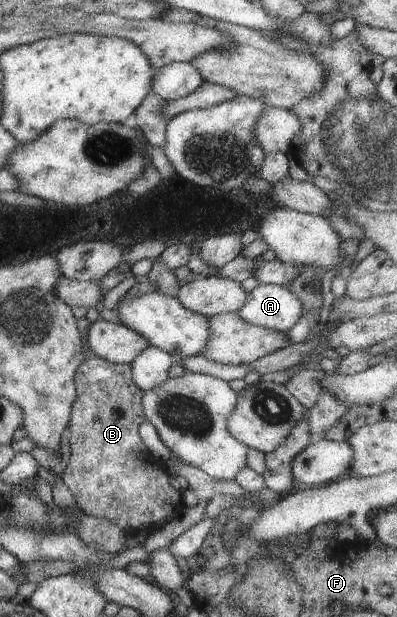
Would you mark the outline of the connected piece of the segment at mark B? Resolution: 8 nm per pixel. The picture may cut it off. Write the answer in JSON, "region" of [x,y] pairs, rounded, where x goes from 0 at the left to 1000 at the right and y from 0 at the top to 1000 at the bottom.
{"region":[[[227,575],[214,585],[196,595],[189,609],[191,624],[191,645],[186,647],[186,655],[181,656],[181,665],[176,666],[176,684],[174,695],[181,700],[176,705],[176,728],[179,741],[176,750],[151,768],[159,783],[171,789],[176,799],[186,802],[194,818],[212,828],[219,836],[247,836],[262,841],[272,841],[280,848],[287,848],[295,854],[302,854],[307,861],[327,864],[330,861],[370,859],[378,864],[383,859],[398,859],[411,854],[418,848],[436,846],[446,843],[446,838],[458,833],[466,825],[458,818],[461,806],[456,796],[443,796],[433,786],[426,783],[426,770],[416,762],[413,749],[403,742],[393,742],[393,737],[383,736],[383,731],[373,729],[373,724],[363,723],[358,716],[358,705],[353,703],[353,694],[358,687],[368,682],[363,674],[363,656],[358,655],[358,647],[363,647],[365,635],[353,632],[343,621],[335,618],[332,592],[330,590],[287,590],[252,579]]]}

